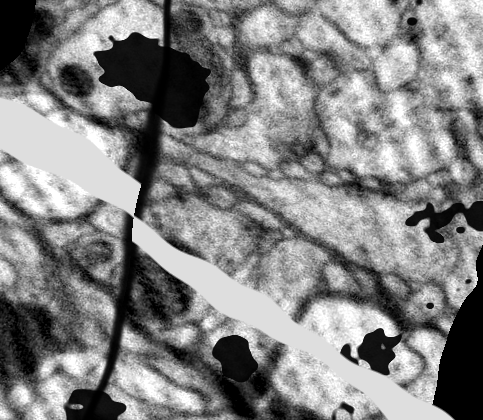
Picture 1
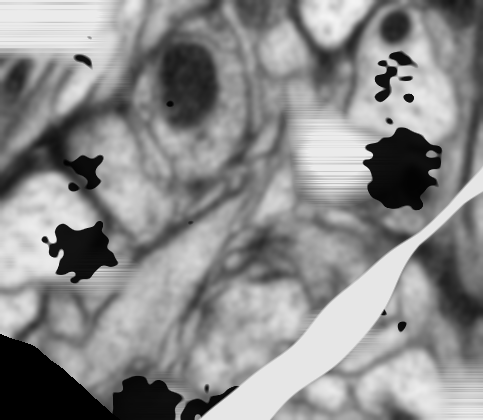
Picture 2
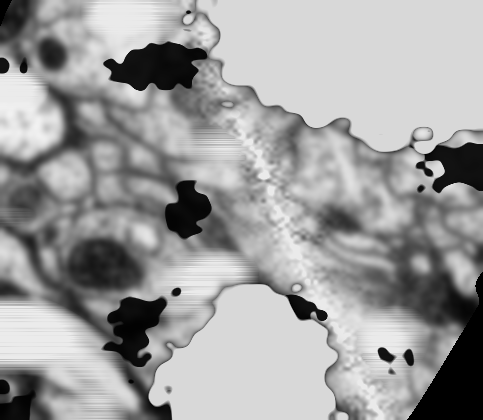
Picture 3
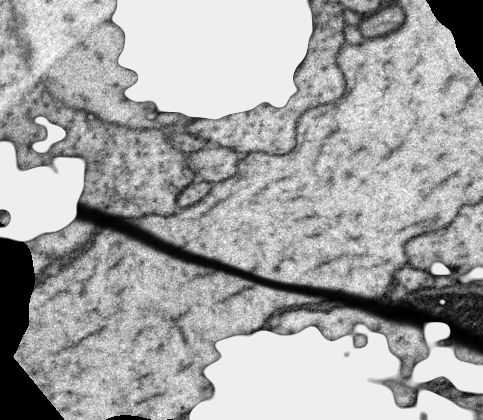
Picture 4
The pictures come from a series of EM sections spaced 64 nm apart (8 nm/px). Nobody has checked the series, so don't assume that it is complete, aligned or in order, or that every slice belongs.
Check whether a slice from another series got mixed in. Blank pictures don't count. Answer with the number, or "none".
4

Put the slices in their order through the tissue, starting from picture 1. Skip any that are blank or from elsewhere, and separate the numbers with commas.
1, 2, 3

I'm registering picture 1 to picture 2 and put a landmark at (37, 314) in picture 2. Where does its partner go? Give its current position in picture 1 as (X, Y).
(431, 332)

